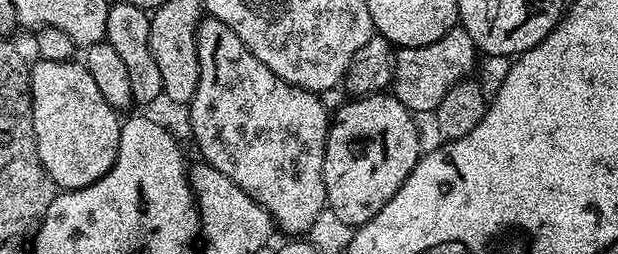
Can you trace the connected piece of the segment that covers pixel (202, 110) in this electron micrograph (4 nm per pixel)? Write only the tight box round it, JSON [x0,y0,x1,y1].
[191,16,329,236]

